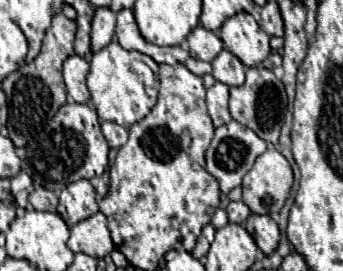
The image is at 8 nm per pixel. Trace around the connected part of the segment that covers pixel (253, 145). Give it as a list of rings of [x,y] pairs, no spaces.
[[[231,121],[227,125],[221,125],[215,129],[215,135],[213,135],[213,141],[205,153],[205,161],[207,161],[207,171],[219,181],[219,187],[221,187],[221,193],[229,193],[231,189],[239,187],[241,185],[241,179],[243,175],[253,167],[255,159],[267,149],[267,143],[263,139],[259,139],[249,127],[237,123],[237,121]]]

